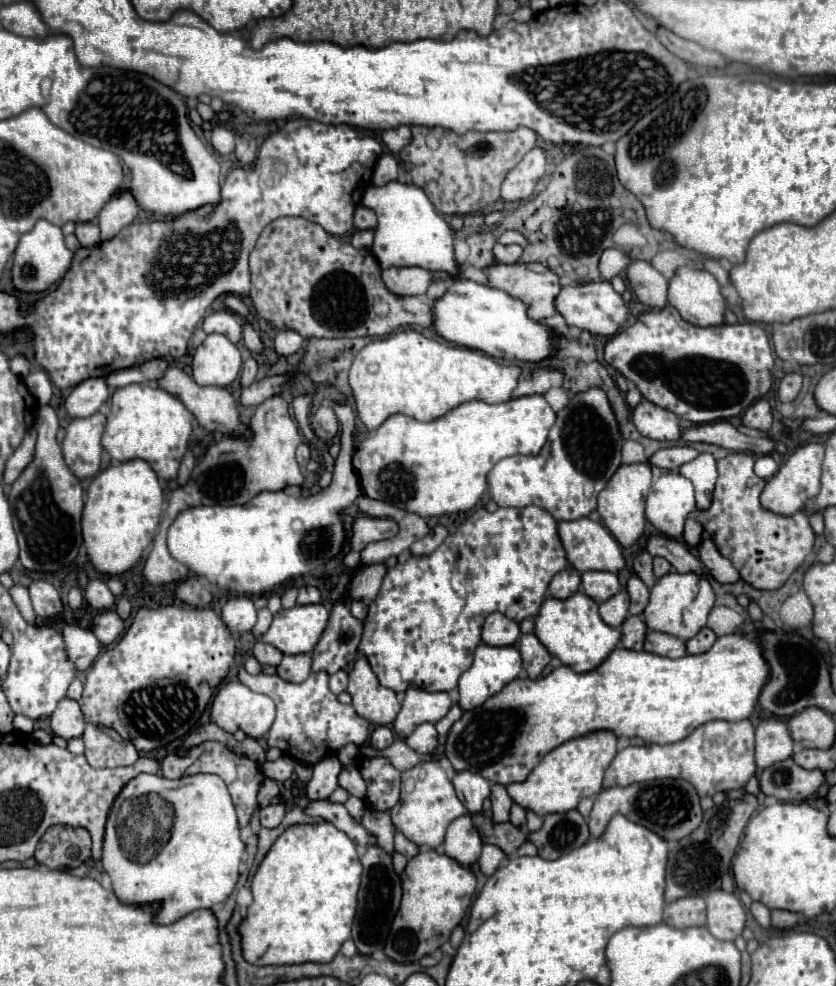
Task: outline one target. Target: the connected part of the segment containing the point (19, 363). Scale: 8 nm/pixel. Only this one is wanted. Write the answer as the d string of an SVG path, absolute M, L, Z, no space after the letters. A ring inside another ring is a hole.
M16 356L16 358L12 358L10 362L12 362L12 372L14 372L14 374L20 374L22 378L28 376L30 364L28 364L28 360L26 360L24 356Z

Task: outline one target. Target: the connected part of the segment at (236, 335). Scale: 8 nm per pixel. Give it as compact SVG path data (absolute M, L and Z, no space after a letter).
M220 310L220 312L212 312L204 318L202 322L202 330L206 334L210 332L218 332L218 334L224 334L230 342L238 342L242 338L242 326L240 326L240 320L236 314L228 312L228 310Z

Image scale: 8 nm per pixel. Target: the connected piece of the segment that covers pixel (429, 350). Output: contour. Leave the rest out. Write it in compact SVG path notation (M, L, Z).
M402 330L386 338L374 340L358 352L350 368L350 386L352 386L352 394L356 400L358 416L364 422L364 426L372 432L392 414L406 414L422 422L432 422L444 416L446 412L450 412L452 408L464 402L470 402L470 400L482 400L486 404L508 402L512 398L512 390L516 388L518 376L520 376L518 366L498 364L496 360L492 360L490 356L478 350L452 346L442 340L430 340L416 330Z

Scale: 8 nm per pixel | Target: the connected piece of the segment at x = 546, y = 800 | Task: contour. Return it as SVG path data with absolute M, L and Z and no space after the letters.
M596 730L586 736L572 738L560 744L558 748L550 750L532 770L526 782L510 784L508 794L516 804L520 804L522 808L530 808L538 816L574 810L582 798L596 796L602 790L604 772L614 756L616 756L616 736L610 730Z

